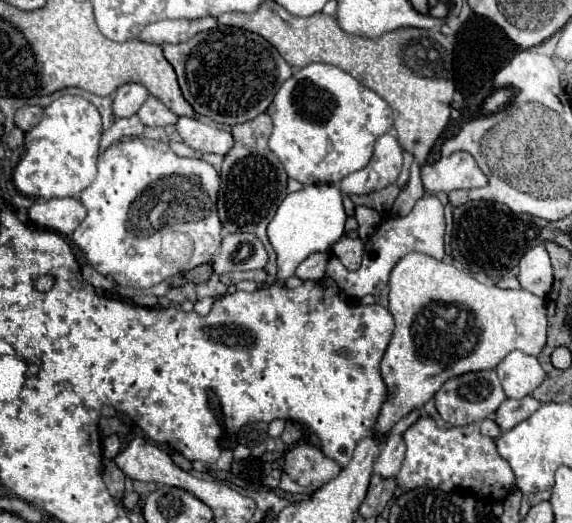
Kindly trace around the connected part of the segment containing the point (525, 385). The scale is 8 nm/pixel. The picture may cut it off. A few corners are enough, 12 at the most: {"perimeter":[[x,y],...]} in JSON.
{"perimeter":[[519,350],[497,374],[507,398],[529,396],[545,378],[539,360]]}

